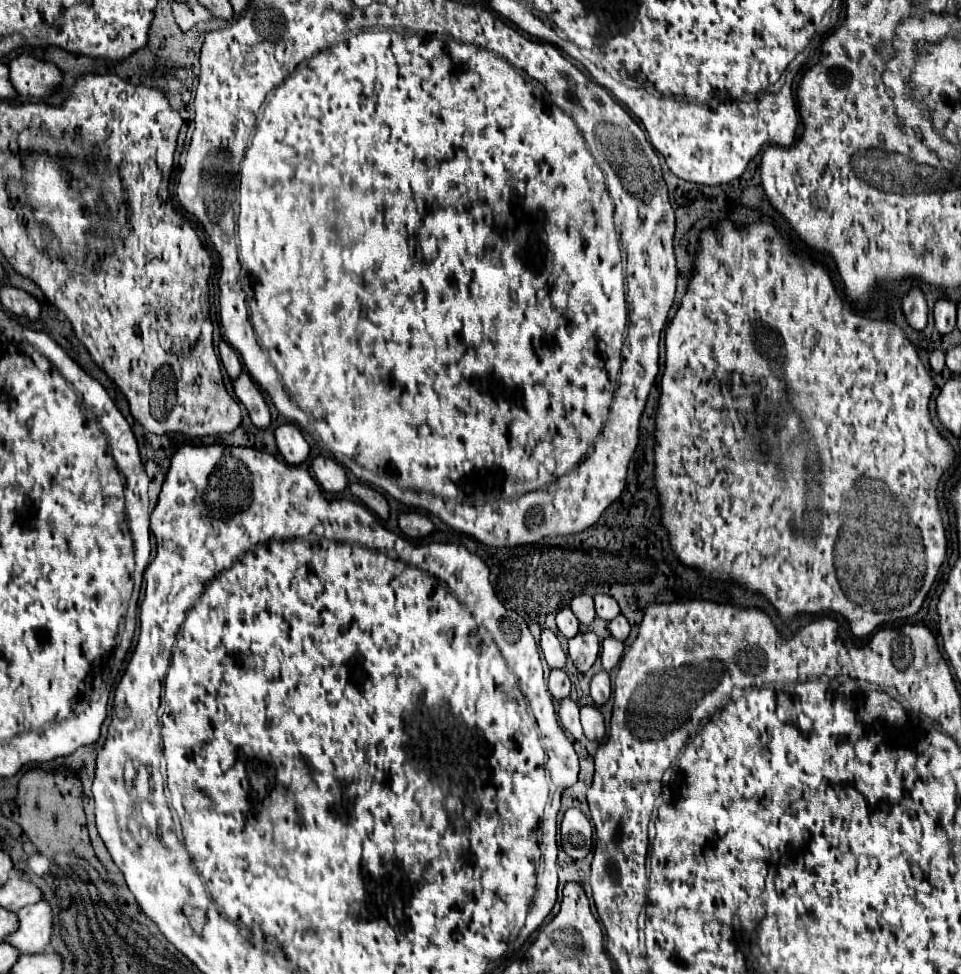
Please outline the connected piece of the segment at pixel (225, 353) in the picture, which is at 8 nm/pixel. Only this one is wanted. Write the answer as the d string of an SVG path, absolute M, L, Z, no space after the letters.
M224 340L220 342L220 358L222 358L222 364L224 364L228 376L232 380L236 380L240 376L240 372L242 372L242 362L240 362L238 352L228 342L224 342Z

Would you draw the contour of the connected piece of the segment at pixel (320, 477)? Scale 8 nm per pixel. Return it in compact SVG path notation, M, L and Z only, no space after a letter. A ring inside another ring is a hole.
M326 456L314 458L312 470L314 470L314 476L320 482L320 486L328 492L342 492L348 486L344 468L332 458L326 458Z

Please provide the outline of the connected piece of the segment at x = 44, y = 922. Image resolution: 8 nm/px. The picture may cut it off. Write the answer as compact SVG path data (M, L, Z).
M40 900L38 904L22 908L18 912L18 918L20 918L20 928L14 934L10 934L6 942L16 946L22 954L46 952L54 928L52 904L48 900Z

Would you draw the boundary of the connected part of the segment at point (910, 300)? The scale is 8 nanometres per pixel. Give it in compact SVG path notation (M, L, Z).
M914 288L904 296L902 302L902 312L906 316L906 322L914 328L914 330L924 330L926 328L926 320L928 320L928 306L926 306L926 298L924 294Z

